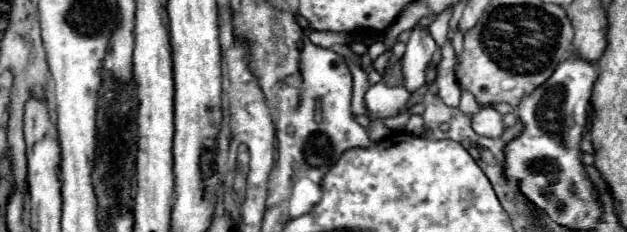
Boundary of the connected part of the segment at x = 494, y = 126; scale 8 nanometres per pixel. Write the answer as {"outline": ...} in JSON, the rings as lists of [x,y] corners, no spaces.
{"outline":[[[482,106],[474,116],[472,116],[472,128],[480,136],[488,138],[498,138],[504,130],[502,116],[492,108],[492,106]]]}

